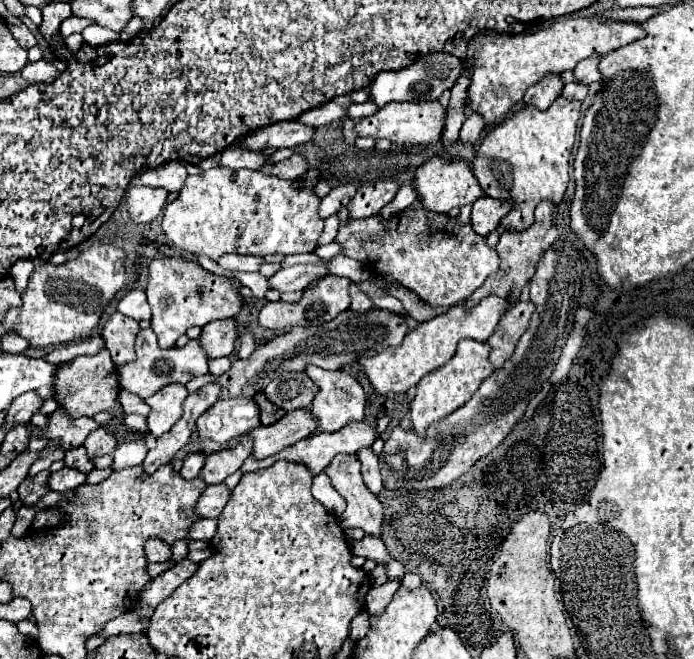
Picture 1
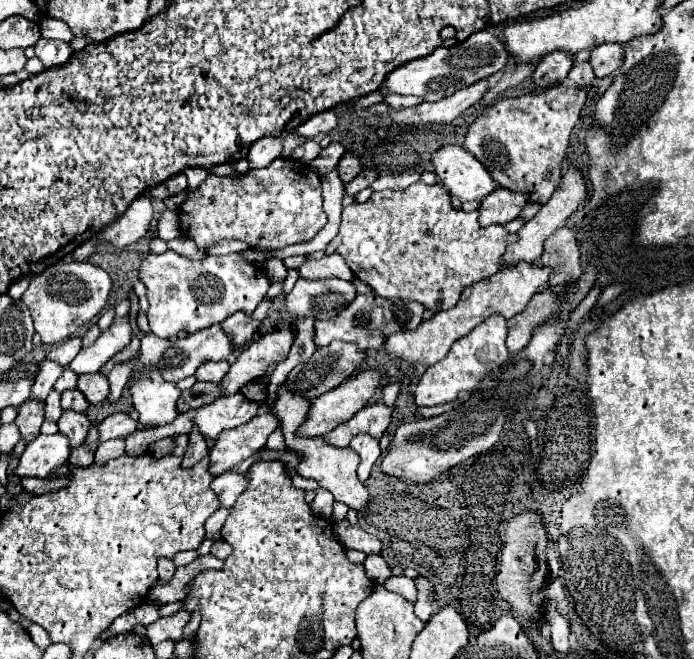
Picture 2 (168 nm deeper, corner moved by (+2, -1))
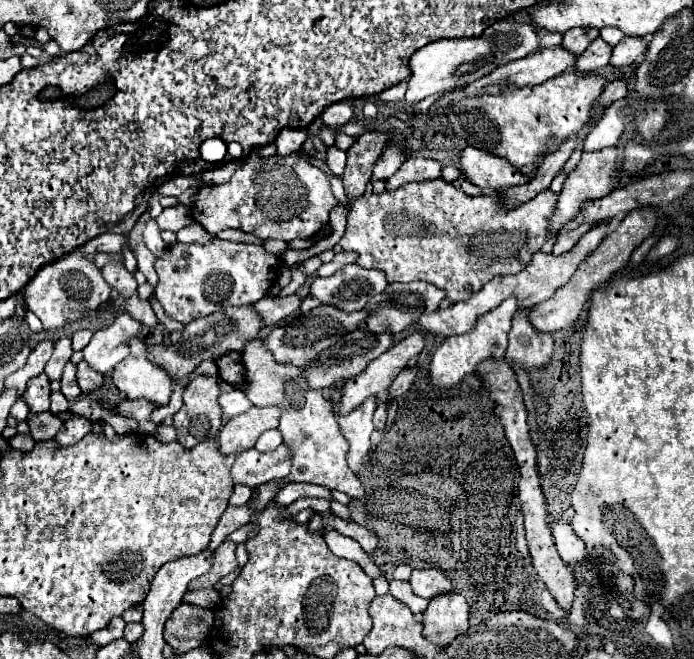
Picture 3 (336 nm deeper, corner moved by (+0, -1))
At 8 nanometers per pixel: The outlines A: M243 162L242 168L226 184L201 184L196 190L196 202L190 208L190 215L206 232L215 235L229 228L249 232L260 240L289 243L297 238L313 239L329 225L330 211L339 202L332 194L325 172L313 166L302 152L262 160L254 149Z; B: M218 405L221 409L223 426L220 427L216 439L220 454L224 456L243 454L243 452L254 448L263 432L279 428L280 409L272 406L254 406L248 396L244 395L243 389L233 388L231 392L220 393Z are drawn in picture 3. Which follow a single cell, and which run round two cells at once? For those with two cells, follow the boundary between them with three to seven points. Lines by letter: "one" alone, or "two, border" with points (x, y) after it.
A: one
B: two, border (253, 406), (242, 413), (234, 415), (223, 423)

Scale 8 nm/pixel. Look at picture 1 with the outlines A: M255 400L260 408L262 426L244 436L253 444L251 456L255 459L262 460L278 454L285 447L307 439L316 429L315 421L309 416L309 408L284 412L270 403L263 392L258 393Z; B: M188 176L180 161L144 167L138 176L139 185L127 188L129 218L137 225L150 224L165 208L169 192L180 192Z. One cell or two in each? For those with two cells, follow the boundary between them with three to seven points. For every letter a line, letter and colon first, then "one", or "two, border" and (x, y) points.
A: two, border (286, 412), (272, 424), (262, 426)
B: two, border (139, 185), (161, 187), (169, 191)

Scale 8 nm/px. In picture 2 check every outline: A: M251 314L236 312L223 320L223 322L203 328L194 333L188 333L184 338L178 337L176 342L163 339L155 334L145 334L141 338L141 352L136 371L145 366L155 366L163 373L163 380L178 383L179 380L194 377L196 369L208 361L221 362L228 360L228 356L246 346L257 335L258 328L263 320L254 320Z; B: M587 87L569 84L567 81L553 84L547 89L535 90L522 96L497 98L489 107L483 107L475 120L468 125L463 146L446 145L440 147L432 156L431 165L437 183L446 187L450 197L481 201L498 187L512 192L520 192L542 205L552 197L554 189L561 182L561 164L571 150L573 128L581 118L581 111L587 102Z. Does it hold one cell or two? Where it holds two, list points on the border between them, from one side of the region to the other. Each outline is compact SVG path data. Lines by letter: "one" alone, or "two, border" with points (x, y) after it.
A: two, border (221, 323), (221, 327), (231, 338), (236, 350)
B: two, border (462, 147), (465, 147), (485, 165), (493, 180), (499, 186)

